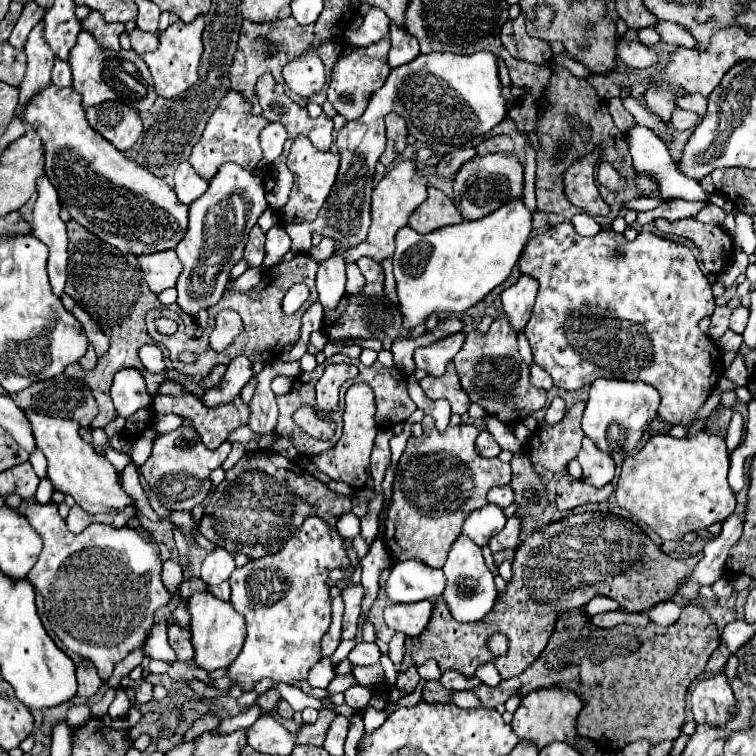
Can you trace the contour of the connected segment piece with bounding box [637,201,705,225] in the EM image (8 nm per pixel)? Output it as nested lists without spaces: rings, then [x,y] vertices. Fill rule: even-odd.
[[[663,201],[661,207],[653,209],[653,211],[645,211],[645,213],[637,213],[637,223],[645,225],[651,223],[659,217],[665,217],[669,221],[677,221],[677,219],[687,219],[693,217],[697,211],[701,211],[705,205],[693,205],[689,201]]]

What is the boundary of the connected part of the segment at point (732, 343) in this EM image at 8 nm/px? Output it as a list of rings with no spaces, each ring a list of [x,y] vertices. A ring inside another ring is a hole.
[[[727,331],[717,343],[719,343],[719,347],[721,347],[723,351],[733,351],[733,353],[737,353],[739,347],[741,347],[741,343],[743,343],[743,337],[737,335],[737,333],[733,333],[733,331]]]

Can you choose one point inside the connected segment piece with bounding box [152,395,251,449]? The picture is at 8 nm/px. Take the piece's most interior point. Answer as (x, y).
(214, 424)

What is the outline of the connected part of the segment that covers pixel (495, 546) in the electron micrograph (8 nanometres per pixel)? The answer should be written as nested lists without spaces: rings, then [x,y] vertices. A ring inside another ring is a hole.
[[[511,517],[511,519],[507,519],[507,525],[505,525],[505,529],[501,531],[501,533],[497,533],[491,541],[489,541],[489,549],[493,551],[493,553],[497,553],[497,551],[503,551],[503,549],[507,549],[507,547],[517,547],[519,545],[519,521],[517,521],[517,517]]]

